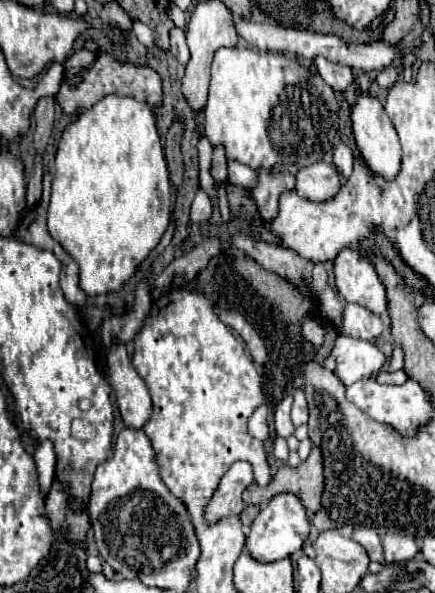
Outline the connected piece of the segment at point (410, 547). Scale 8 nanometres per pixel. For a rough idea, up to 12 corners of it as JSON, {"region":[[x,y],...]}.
{"region":[[385,534],[385,562],[409,562],[417,542],[401,534]]}

